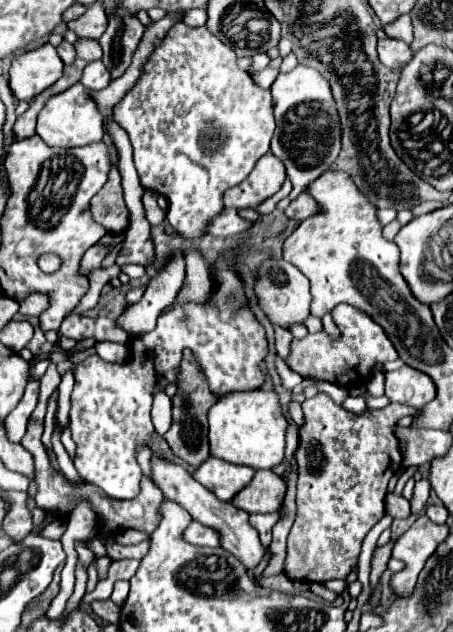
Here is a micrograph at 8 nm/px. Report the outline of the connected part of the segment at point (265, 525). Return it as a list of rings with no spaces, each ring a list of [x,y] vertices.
[[[282,509],[270,515],[250,515],[250,523],[260,535],[270,535],[272,527],[280,521],[280,517],[282,517]]]

